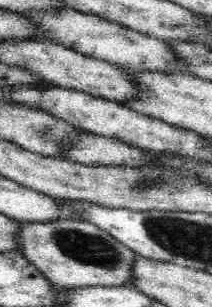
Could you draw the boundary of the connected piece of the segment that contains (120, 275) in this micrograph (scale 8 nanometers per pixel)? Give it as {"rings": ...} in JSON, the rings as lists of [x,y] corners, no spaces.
{"rings":[[[75,219],[18,222],[16,252],[29,261],[54,286],[60,287],[116,287],[129,285],[131,259],[134,252],[92,224]]]}

